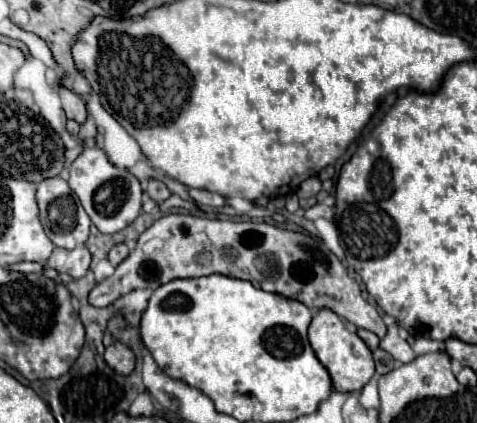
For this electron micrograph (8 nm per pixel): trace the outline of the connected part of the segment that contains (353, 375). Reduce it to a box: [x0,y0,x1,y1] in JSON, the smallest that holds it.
[308,310,375,392]

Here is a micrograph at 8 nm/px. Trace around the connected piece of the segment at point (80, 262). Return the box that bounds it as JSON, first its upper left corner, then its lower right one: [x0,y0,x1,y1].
[47,246,91,278]

